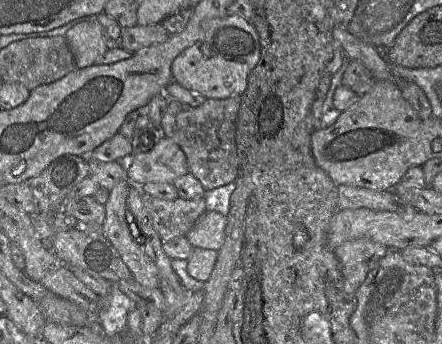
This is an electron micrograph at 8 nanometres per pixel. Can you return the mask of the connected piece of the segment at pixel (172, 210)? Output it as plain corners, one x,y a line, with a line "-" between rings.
142,194
142,201
153,227
163,242
186,234
206,212
205,198
164,200

